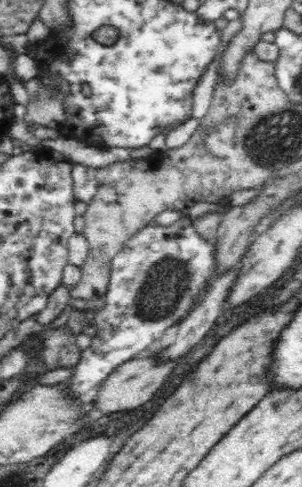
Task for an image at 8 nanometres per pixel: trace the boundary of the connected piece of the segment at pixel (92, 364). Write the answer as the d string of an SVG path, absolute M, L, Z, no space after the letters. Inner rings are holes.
M186 213L185 217L173 222L171 226L149 224L147 228L138 230L111 259L109 292L106 292L107 304L97 310L95 316L97 336L92 338L93 344L81 350L79 362L72 368L71 379L64 382L65 395L79 405L91 403L91 400L97 396L97 388L124 362L131 360L133 356L137 356L147 348L151 348L151 352L157 352L162 347L170 345L173 337L178 333L178 323L188 316L195 298L203 293L206 283L214 273L213 246L195 232Z

